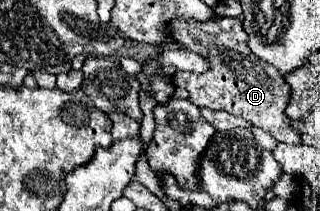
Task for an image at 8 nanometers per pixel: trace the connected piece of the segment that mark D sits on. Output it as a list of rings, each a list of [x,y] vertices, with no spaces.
[[[212,17],[204,23],[176,19],[172,23],[172,39],[182,43],[186,49],[196,51],[210,59],[212,69],[206,73],[176,73],[174,83],[190,93],[190,101],[198,107],[208,107],[214,111],[234,113],[256,127],[268,131],[276,141],[286,145],[300,145],[300,131],[292,127],[292,119],[286,115],[286,105],[290,101],[290,85],[284,77],[278,77],[278,69],[270,67],[266,61],[258,59],[248,47],[248,35],[242,29],[240,19]]]

